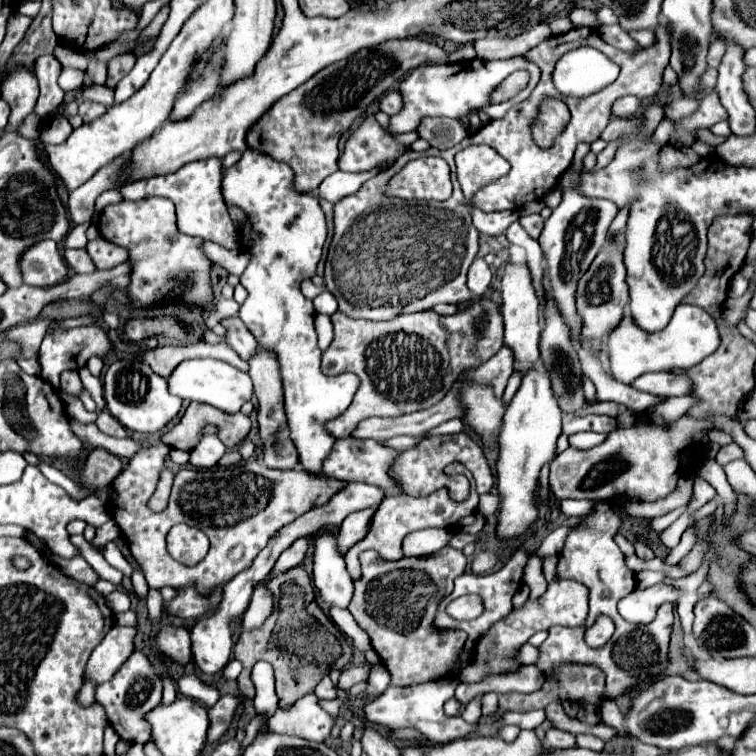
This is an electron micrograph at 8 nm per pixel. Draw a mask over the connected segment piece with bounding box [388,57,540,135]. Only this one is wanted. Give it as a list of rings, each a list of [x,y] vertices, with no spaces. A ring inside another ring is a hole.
[[[512,57],[512,59],[502,59],[502,61],[472,59],[472,61],[464,61],[464,63],[452,63],[452,65],[418,67],[400,85],[400,93],[404,97],[404,111],[400,111],[398,115],[390,117],[388,131],[392,135],[414,131],[416,123],[420,123],[422,117],[452,117],[452,119],[460,119],[462,115],[466,115],[472,109],[484,111],[490,119],[500,119],[500,117],[506,115],[508,109],[512,109],[514,105],[518,105],[518,103],[522,103],[524,99],[530,97],[530,93],[534,91],[538,79],[540,79],[540,69],[536,67],[536,63],[528,61],[526,57]],[[518,69],[526,69],[530,73],[528,87],[524,91],[520,91],[516,97],[512,97],[512,99],[508,99],[508,101],[504,101],[500,105],[490,105],[488,99],[490,99],[492,89],[496,89],[498,83],[502,83],[510,73],[514,73]]]

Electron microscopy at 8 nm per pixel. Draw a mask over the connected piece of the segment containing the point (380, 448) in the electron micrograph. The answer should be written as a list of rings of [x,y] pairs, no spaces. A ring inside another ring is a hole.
[[[338,439],[334,443],[332,455],[324,461],[324,473],[332,479],[340,479],[340,481],[360,481],[360,483],[368,483],[374,487],[380,487],[386,497],[390,497],[392,493],[400,493],[400,485],[396,483],[396,479],[392,479],[390,471],[398,459],[400,451],[386,447],[384,443],[376,441],[376,439]]]

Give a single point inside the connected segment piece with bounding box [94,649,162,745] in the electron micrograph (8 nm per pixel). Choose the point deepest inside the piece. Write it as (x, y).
(135, 688)

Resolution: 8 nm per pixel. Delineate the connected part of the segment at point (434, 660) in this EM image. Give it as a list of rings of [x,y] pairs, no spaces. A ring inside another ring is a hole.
[[[450,545],[424,557],[382,561],[374,551],[360,553],[362,577],[356,579],[350,613],[368,633],[372,649],[392,675],[392,685],[416,685],[438,679],[456,661],[466,635],[458,629],[438,629],[434,615],[438,603],[452,593],[452,581],[464,573],[466,555]]]

